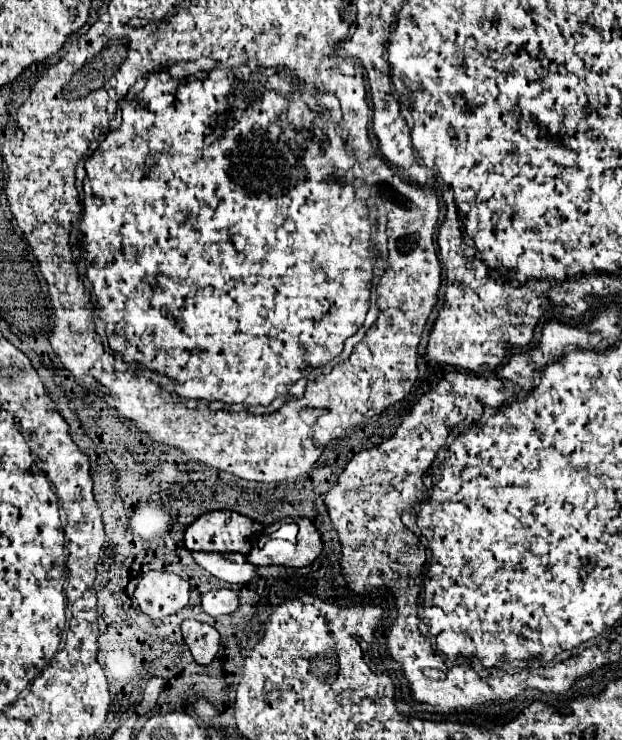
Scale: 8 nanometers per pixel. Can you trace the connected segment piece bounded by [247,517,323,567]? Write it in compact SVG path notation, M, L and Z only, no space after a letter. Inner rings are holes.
M299 517L299 535L295 545L263 545L253 547L247 555L253 565L287 565L305 567L313 563L323 549L323 539L311 519Z

